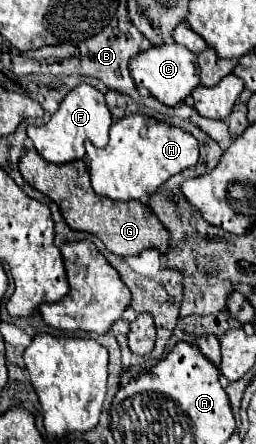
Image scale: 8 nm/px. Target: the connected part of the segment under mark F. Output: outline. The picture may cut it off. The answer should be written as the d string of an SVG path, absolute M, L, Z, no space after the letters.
M80 84L66 94L66 98L60 102L58 112L46 124L28 126L28 138L34 142L34 148L46 162L66 164L66 162L84 158L86 140L92 140L94 146L100 146L100 148L106 146L110 126L112 126L112 118L104 102L104 94L88 84Z

